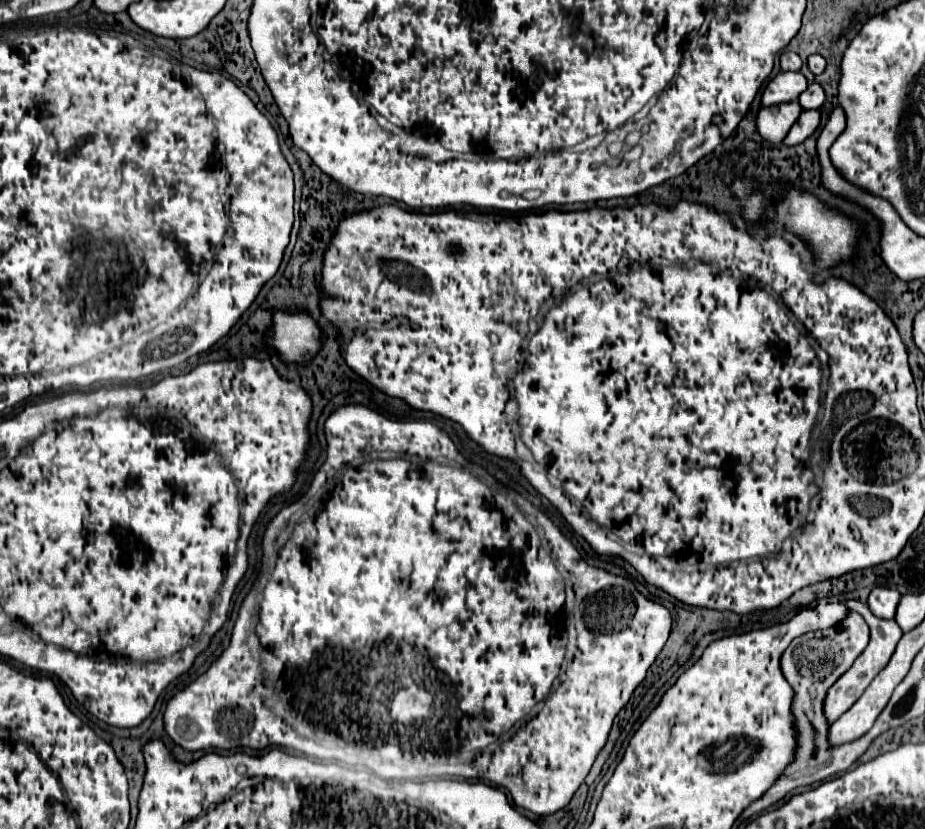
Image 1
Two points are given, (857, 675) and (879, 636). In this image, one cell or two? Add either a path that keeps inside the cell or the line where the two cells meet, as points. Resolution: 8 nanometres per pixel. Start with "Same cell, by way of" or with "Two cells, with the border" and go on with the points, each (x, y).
Same cell, by way of (868, 655)

